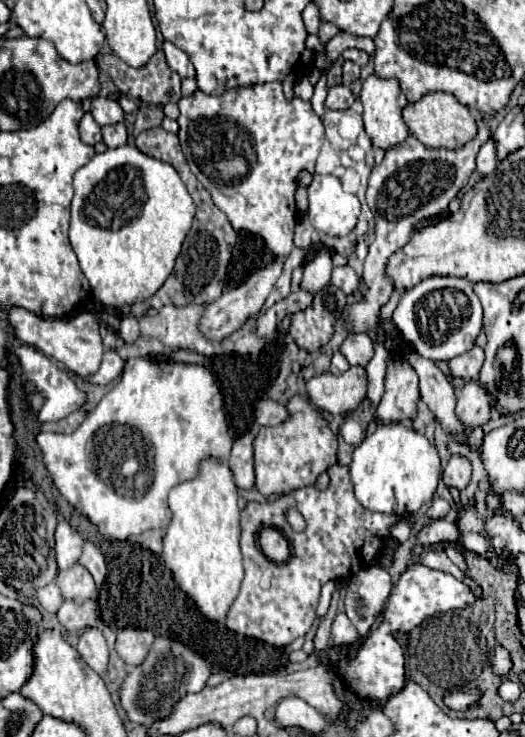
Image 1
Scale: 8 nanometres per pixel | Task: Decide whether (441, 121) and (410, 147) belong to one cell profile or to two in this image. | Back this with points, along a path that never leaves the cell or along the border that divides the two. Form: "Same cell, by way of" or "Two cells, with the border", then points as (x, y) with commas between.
Two cells, with the border (410, 135), (416, 136), (429, 148), (455, 149), (459, 146), (464, 146), (477, 135), (477, 116)

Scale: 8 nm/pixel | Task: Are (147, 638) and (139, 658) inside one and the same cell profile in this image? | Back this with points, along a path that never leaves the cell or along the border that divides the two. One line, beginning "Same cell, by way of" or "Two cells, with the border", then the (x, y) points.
Same cell, by way of (140, 648)

